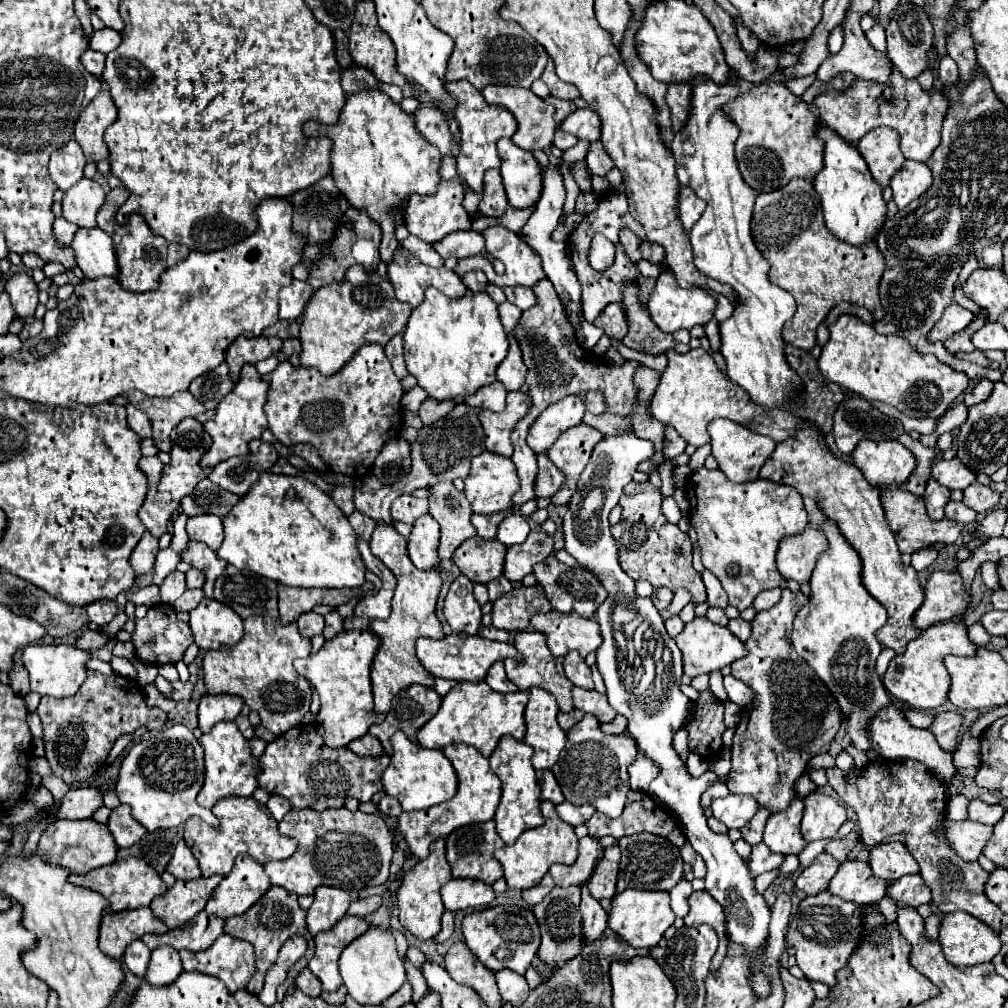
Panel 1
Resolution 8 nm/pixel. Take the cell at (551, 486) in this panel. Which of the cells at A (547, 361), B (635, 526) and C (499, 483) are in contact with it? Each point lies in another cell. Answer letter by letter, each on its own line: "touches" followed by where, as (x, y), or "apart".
A: touches (535, 476)
B: apart
C: apart

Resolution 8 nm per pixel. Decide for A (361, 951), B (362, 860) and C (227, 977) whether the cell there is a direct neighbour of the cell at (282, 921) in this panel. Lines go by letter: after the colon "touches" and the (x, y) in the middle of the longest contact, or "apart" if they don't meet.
A: apart
B: touches (286, 888)
C: touches (253, 953)

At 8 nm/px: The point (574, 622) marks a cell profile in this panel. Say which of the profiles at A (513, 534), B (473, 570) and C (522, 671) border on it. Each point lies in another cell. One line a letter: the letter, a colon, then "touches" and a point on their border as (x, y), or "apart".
A: apart
B: apart
C: touches (546, 642)

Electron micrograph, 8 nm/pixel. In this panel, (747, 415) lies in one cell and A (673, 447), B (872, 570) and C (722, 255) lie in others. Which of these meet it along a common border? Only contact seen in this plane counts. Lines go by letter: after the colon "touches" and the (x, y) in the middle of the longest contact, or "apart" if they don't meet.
A: touches (677, 433)
B: touches (792, 435)
C: touches (749, 395)

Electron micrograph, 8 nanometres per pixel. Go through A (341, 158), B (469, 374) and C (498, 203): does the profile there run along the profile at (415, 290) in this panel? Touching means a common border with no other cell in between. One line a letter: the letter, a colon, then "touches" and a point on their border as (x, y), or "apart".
A: touches (393, 254)
B: touches (440, 292)
C: apart

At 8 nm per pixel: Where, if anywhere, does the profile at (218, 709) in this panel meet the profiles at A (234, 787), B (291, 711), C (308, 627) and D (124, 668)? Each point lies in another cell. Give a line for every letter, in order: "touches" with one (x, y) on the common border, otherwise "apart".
A: touches (216, 723)
B: touches (227, 693)
C: apart
D: apart

